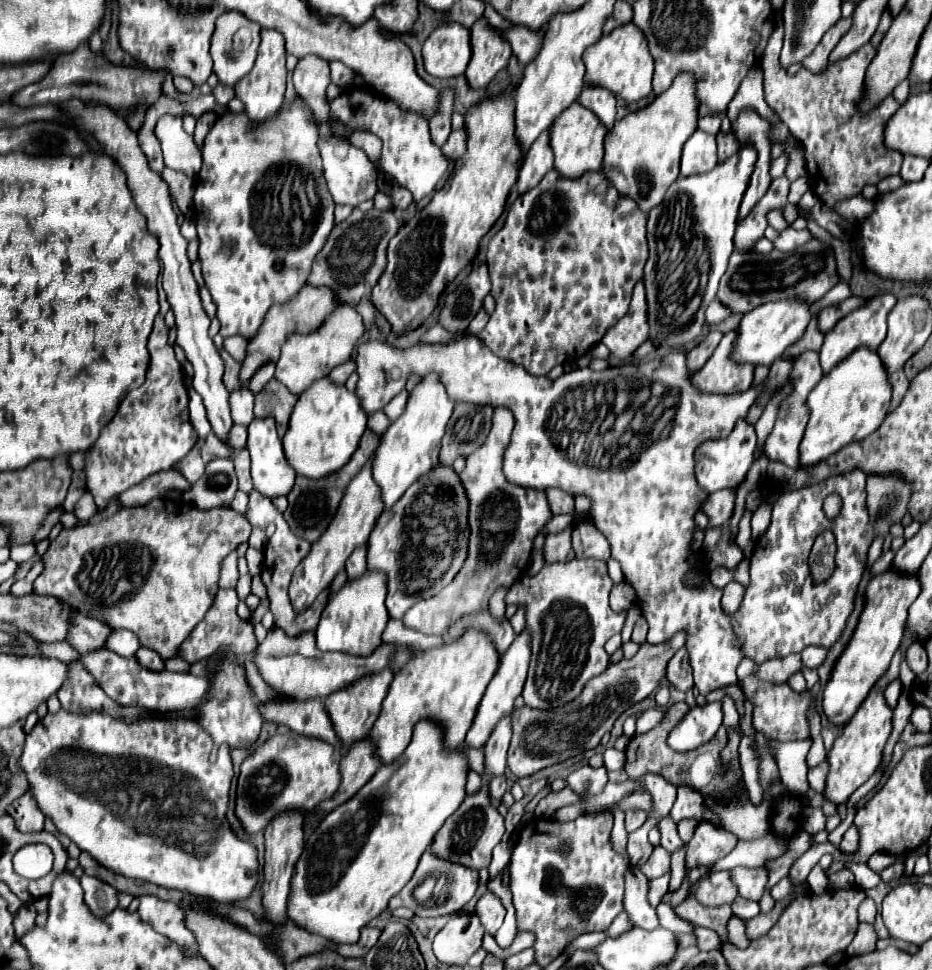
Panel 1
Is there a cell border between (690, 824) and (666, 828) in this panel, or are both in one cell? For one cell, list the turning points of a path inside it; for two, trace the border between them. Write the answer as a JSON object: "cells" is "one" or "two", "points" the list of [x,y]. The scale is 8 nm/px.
{"cells":"two","points":[[677,824],[677,831],[679,837],[685,844]]}

